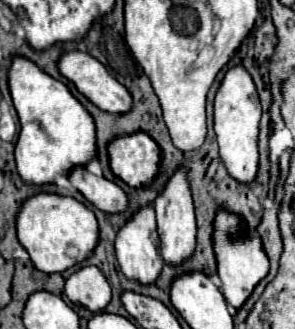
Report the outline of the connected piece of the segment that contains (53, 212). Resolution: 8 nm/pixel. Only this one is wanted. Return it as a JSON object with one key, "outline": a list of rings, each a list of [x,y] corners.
{"outline":[[[40,192],[22,202],[16,214],[16,234],[30,254],[32,264],[46,274],[64,272],[66,268],[90,256],[98,242],[98,222],[94,212],[72,196]]]}

